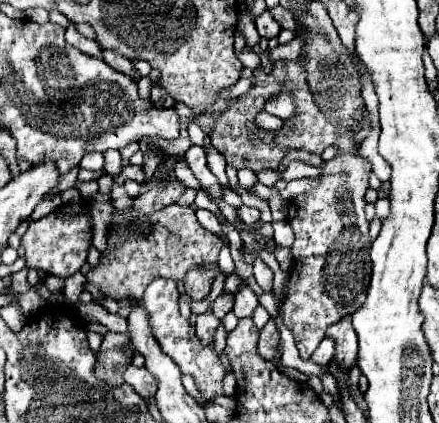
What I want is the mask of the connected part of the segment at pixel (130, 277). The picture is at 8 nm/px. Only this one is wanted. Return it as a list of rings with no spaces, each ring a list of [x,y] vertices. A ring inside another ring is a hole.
[[[173,203],[157,211],[153,217],[141,217],[137,223],[129,223],[127,215],[131,215],[131,209],[115,213],[115,227],[107,233],[111,249],[103,255],[101,263],[87,273],[85,289],[93,295],[95,301],[101,301],[103,297],[123,299],[129,295],[141,299],[145,287],[159,277],[177,281],[185,279],[187,271],[195,265],[217,263],[223,241],[199,225],[191,207]]]

